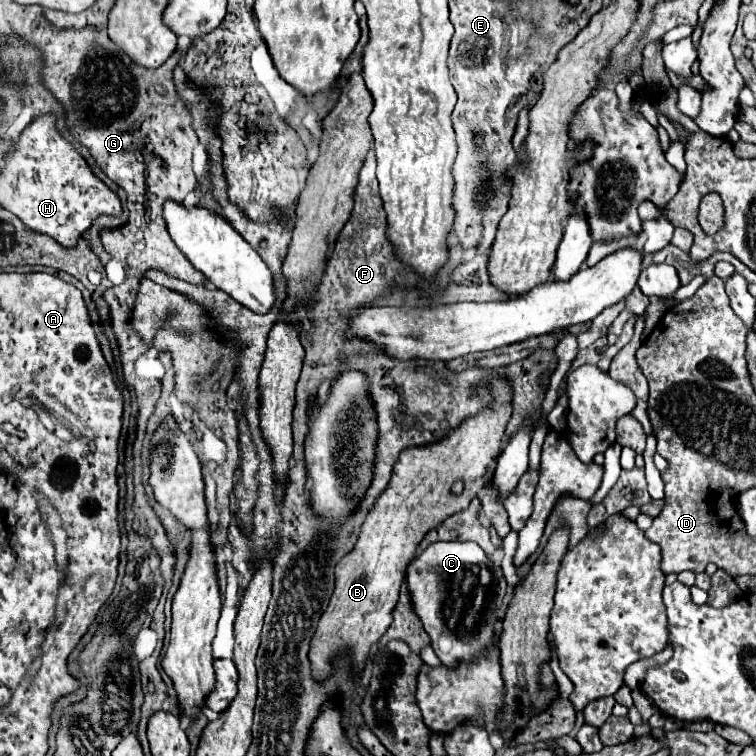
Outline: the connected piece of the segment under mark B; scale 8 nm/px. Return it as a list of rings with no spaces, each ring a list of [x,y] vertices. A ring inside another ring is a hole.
[[[507,376],[487,378],[483,380],[483,384],[491,388],[491,396],[493,396],[493,402],[487,408],[479,410],[475,416],[469,416],[463,424],[459,424],[459,428],[453,428],[451,436],[447,436],[445,440],[439,440],[435,444],[425,444],[425,446],[411,446],[401,452],[399,460],[395,462],[393,476],[387,484],[387,490],[381,492],[381,496],[375,500],[373,508],[369,510],[361,526],[361,534],[355,548],[335,566],[335,576],[337,576],[335,590],[333,590],[327,610],[323,612],[319,620],[319,626],[309,646],[311,672],[317,682],[325,682],[331,676],[333,658],[337,652],[349,652],[353,672],[355,674],[363,672],[371,644],[375,644],[391,624],[391,612],[397,604],[399,588],[403,584],[403,570],[407,568],[411,558],[415,558],[419,540],[423,540],[423,536],[431,528],[437,528],[447,516],[465,510],[471,504],[471,500],[479,496],[479,492],[487,484],[491,484],[493,474],[495,474],[491,472],[491,460],[497,460],[501,452],[503,430],[507,428],[507,420],[511,418],[511,384],[507,382]],[[455,480],[465,482],[465,490],[461,496],[451,494],[451,486]]]

